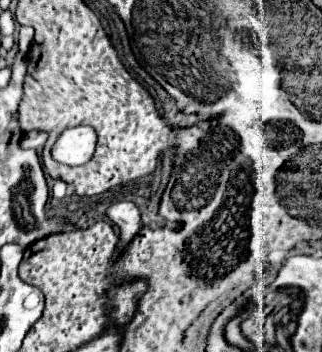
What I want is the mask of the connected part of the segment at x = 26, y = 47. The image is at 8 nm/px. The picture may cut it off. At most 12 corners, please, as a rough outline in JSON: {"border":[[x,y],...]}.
{"border":[[20,27],[18,49],[30,51],[34,29]]}

